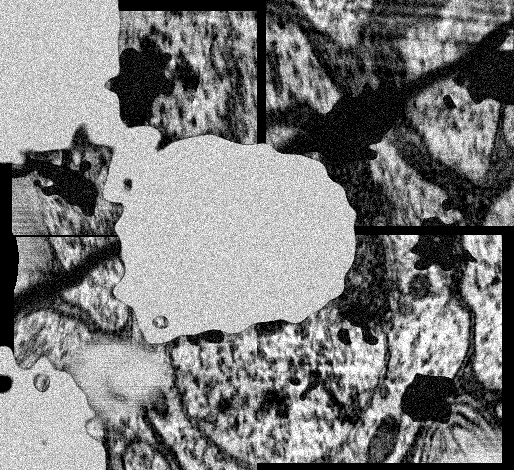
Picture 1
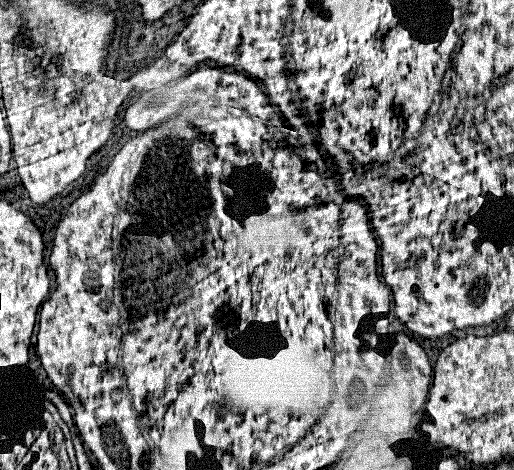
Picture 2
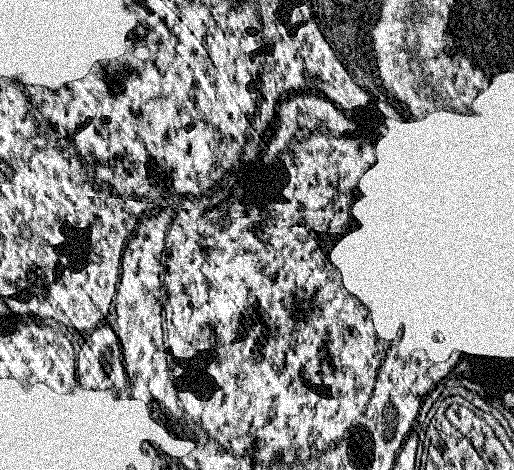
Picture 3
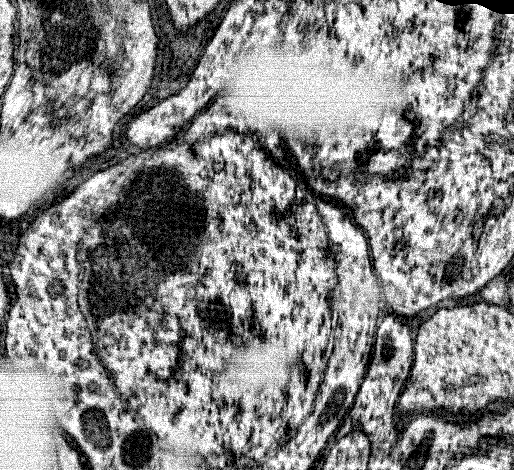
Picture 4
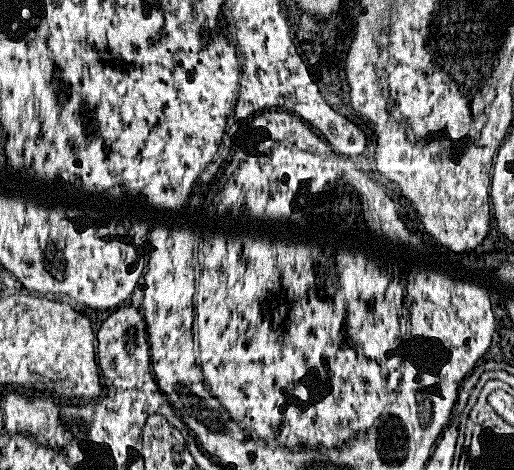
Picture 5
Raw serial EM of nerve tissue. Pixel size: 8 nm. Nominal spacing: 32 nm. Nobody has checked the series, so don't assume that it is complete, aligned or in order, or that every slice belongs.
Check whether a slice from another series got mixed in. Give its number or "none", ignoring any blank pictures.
none

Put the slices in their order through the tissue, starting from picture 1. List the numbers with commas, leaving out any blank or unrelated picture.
1, 2, 4, 3, 5

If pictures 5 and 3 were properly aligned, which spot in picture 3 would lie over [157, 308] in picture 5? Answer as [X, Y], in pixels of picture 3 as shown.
[130, 324]

